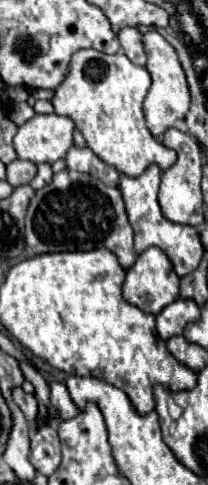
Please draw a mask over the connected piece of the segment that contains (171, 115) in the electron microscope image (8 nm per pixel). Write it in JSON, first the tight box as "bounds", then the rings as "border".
{"bounds":[144,30,190,138],"border":[[[156,30],[144,34],[144,48],[148,54],[148,62],[146,62],[146,70],[152,76],[152,86],[148,90],[148,96],[144,100],[144,116],[146,116],[146,124],[148,130],[152,132],[154,138],[160,138],[168,128],[174,126],[176,120],[182,120],[190,108],[190,90],[188,90],[188,82],[182,70],[182,64],[178,62],[178,54],[172,48],[172,44],[162,38]]]}

